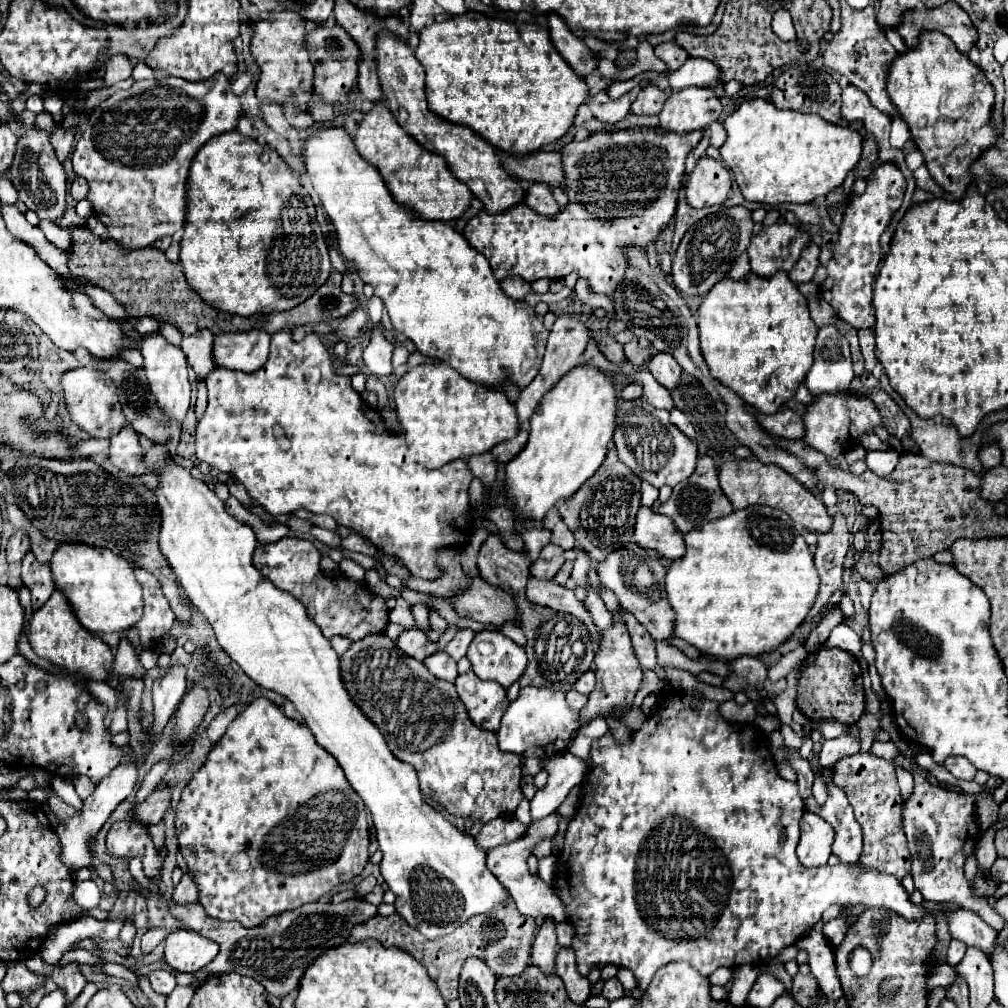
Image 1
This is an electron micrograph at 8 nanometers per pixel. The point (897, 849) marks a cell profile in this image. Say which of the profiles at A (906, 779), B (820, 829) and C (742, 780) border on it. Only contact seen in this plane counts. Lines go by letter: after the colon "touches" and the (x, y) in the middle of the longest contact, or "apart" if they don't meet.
A: touches (898, 783)
B: apart
C: touches (881, 872)

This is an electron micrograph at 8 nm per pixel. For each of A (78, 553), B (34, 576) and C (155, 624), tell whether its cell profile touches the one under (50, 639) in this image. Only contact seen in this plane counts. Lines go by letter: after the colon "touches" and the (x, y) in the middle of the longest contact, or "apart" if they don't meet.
A: touches (75, 613)
B: touches (46, 600)
C: apart

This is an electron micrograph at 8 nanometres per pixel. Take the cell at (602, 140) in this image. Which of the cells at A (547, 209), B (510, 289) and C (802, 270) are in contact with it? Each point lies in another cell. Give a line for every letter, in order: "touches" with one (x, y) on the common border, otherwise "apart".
A: touches (540, 213)
B: touches (516, 275)
C: apart

